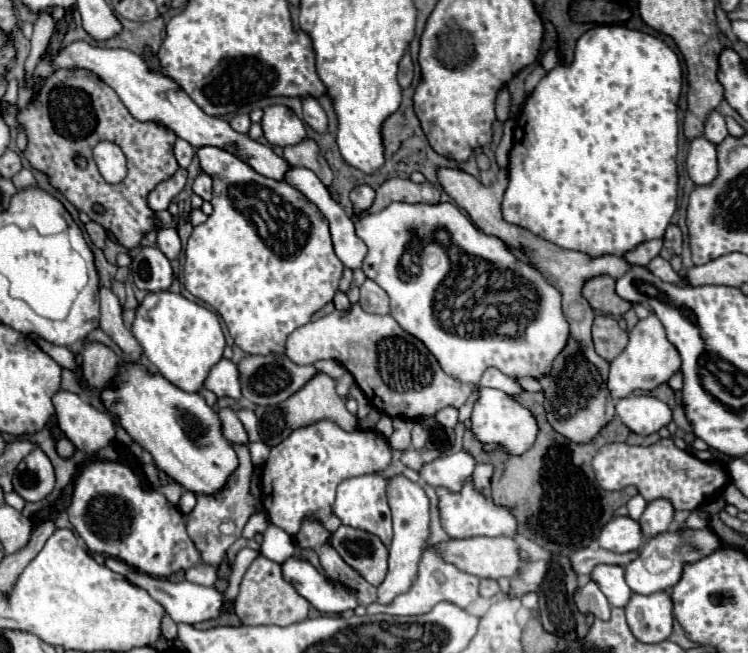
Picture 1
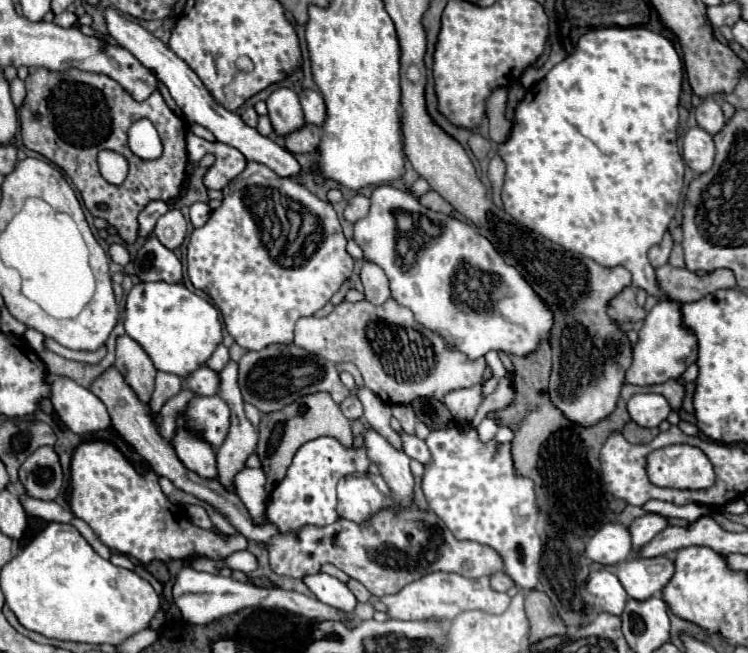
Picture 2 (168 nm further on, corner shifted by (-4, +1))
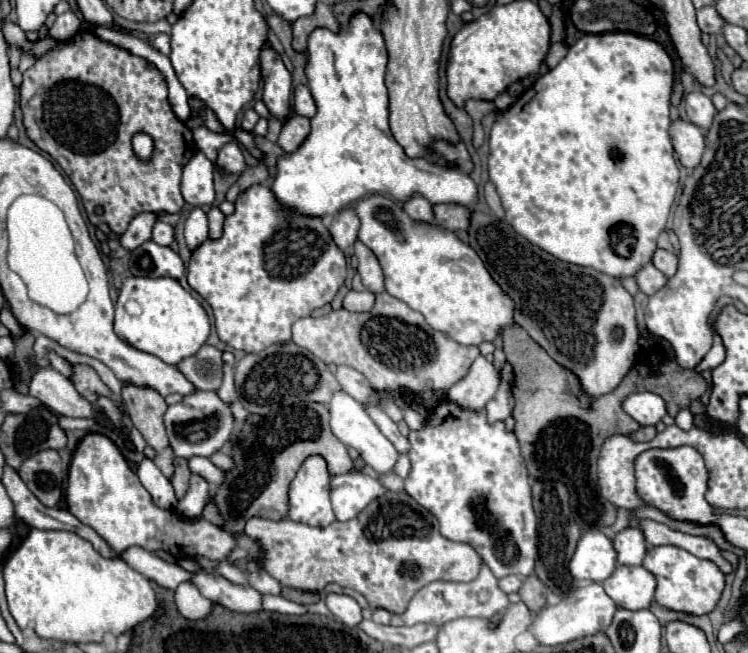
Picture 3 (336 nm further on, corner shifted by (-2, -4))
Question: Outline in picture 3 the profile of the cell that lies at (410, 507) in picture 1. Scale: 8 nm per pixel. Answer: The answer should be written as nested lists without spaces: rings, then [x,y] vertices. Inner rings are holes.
[[[335,392],[333,400],[329,404],[331,410],[331,430],[333,434],[345,444],[351,446],[359,452],[359,456],[365,460],[365,464],[369,464],[377,474],[389,474],[395,468],[395,462],[399,458],[399,452],[395,450],[395,446],[381,434],[381,430],[377,428],[377,424],[371,420],[371,416],[365,412],[365,408],[361,404],[357,404],[349,394],[345,392]]]

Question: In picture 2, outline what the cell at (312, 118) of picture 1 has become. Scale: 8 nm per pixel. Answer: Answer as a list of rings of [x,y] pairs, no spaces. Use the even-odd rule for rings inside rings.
[[[303,89],[299,93],[299,99],[301,99],[303,113],[305,113],[305,121],[313,123],[313,125],[321,125],[325,121],[325,101],[323,101],[323,97],[313,89]]]

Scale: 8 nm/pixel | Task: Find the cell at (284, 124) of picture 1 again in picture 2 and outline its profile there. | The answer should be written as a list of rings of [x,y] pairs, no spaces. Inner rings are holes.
[[[285,87],[275,89],[267,99],[267,109],[269,109],[269,119],[273,123],[273,129],[281,137],[305,125],[299,97],[291,89]]]

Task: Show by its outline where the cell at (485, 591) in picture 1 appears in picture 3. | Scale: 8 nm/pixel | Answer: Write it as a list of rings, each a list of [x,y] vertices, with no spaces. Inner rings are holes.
[[[505,576],[499,580],[499,588],[505,592],[505,594],[511,594],[511,592],[517,592],[519,586],[521,586],[521,578],[519,576]]]

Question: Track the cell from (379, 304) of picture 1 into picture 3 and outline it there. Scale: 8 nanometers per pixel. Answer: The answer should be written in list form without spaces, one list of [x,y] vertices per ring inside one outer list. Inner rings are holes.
[[[359,240],[355,242],[355,256],[359,260],[357,264],[357,272],[365,284],[367,290],[371,290],[373,294],[381,294],[385,292],[385,284],[383,284],[383,270],[379,266],[379,260],[375,258],[375,254],[361,244]]]

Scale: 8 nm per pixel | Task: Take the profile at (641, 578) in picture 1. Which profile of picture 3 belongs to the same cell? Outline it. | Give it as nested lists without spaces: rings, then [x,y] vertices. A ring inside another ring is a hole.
[[[617,566],[613,576],[603,582],[613,602],[627,610],[643,610],[651,606],[655,594],[655,576],[643,566]]]

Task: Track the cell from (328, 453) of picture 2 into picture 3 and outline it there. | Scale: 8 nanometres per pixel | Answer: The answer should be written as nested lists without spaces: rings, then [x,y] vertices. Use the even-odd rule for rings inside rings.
[[[309,456],[289,486],[287,518],[307,526],[329,526],[335,520],[331,500],[331,474],[323,456]]]

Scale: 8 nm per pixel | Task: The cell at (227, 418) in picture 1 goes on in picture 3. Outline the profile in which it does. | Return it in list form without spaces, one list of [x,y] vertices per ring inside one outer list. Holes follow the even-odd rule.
[[[195,392],[191,396],[185,396],[179,404],[169,406],[165,412],[165,428],[169,436],[169,444],[175,452],[175,456],[181,458],[193,458],[193,456],[213,456],[229,438],[233,432],[235,420],[231,414],[231,408],[215,394],[215,392]]]

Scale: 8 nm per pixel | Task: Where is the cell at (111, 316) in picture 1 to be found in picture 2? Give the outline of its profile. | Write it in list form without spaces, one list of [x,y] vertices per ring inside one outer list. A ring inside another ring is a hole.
[[[123,335],[117,339],[115,369],[123,375],[125,383],[135,391],[139,401],[149,407],[151,393],[155,387],[155,365],[137,341]]]

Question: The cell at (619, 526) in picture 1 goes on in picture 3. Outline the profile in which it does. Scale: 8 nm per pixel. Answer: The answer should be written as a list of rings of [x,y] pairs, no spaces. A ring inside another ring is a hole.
[[[599,530],[581,536],[573,560],[569,562],[569,572],[575,580],[607,580],[617,568],[617,552],[613,542]]]

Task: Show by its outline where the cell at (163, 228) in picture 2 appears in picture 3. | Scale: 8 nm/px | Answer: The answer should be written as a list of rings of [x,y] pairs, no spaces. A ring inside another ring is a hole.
[[[157,220],[155,226],[153,226],[153,242],[161,244],[161,246],[171,246],[173,240],[175,240],[175,230],[173,230],[173,226]]]

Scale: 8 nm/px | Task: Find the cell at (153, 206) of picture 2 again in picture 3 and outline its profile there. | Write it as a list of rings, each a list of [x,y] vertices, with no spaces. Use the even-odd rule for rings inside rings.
[[[141,212],[139,216],[135,216],[127,228],[127,232],[121,236],[121,244],[127,250],[133,250],[137,246],[141,246],[145,240],[151,238],[151,230],[153,224],[157,222],[157,214],[153,212]]]

